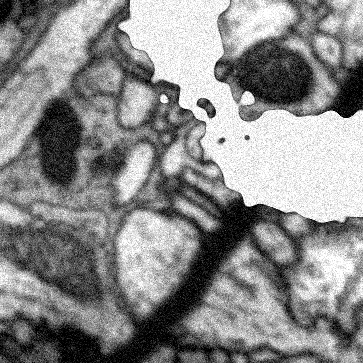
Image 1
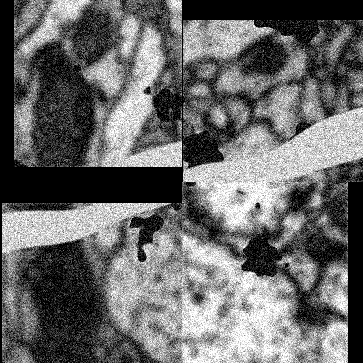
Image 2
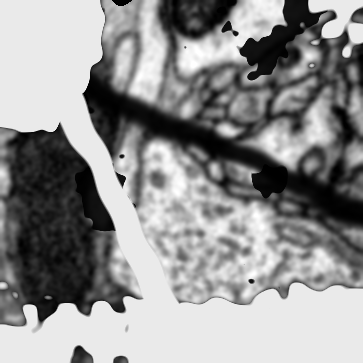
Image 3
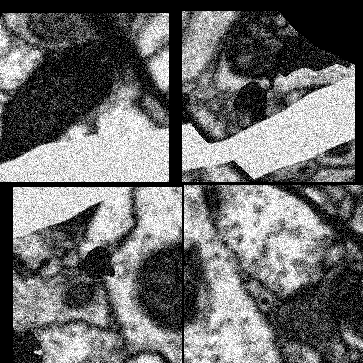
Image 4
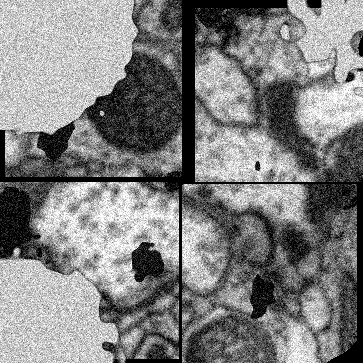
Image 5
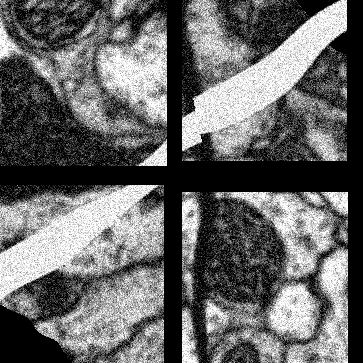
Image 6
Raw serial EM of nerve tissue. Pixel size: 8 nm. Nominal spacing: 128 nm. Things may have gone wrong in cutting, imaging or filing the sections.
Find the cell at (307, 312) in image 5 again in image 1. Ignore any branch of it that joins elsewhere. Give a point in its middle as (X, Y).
(138, 102)

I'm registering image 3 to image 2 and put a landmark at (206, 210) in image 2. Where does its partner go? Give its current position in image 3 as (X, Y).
(236, 170)

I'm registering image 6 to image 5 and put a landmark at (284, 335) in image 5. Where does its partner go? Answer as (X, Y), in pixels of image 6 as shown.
(6, 51)

